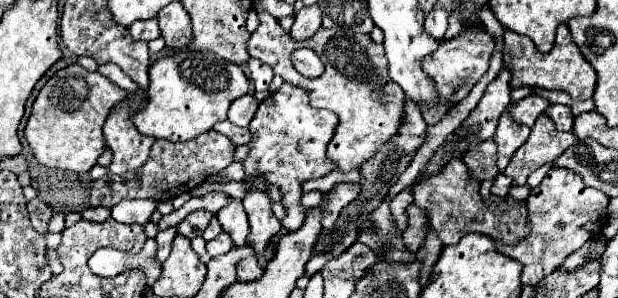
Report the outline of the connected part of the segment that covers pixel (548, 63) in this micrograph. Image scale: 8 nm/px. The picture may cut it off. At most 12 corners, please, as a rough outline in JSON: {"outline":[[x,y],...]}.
{"outline":[[559,24],[551,52],[505,30],[511,88],[593,96],[597,74]]}

